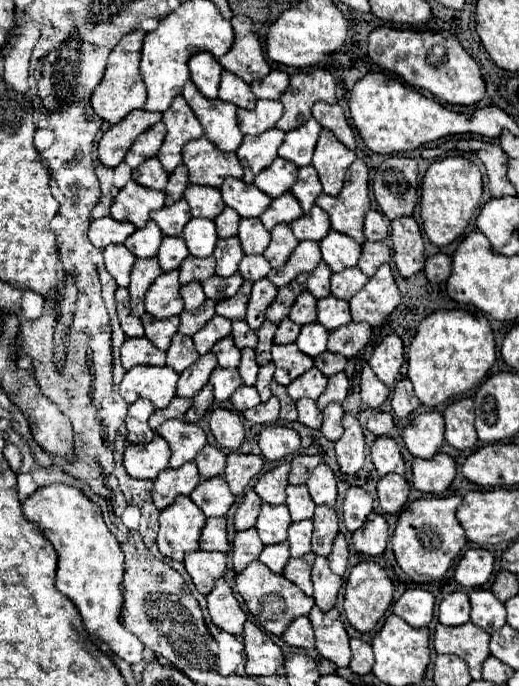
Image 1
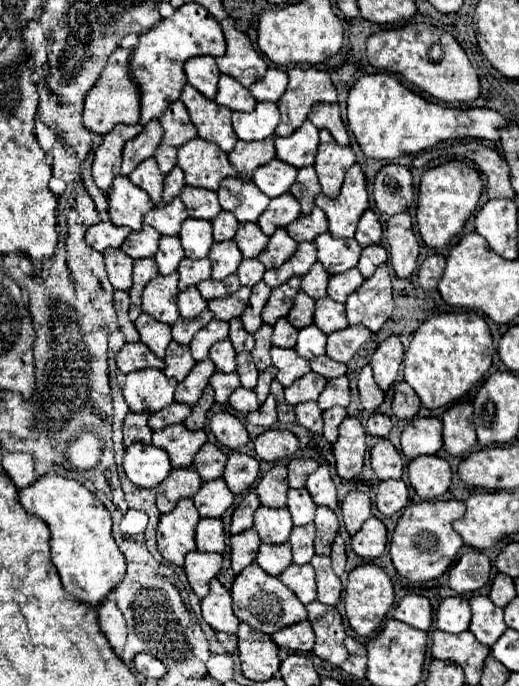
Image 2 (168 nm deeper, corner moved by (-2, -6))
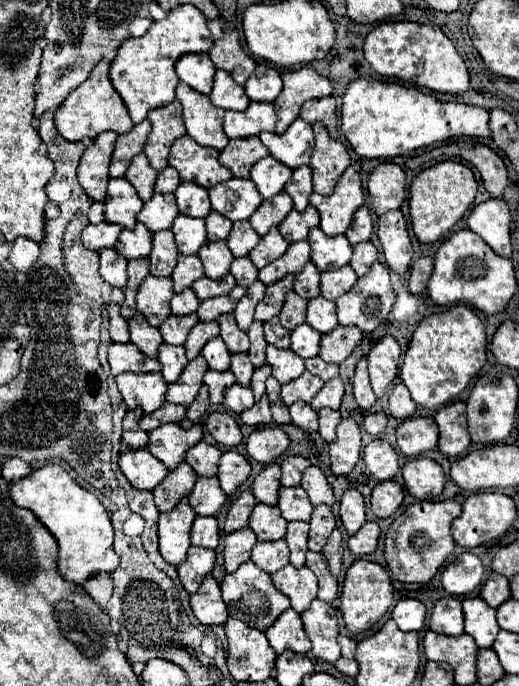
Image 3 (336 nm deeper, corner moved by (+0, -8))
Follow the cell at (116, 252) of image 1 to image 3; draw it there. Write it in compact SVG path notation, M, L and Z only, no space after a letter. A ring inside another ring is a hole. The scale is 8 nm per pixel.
M102 249L100 251L100 275L106 283L112 287L124 287L128 281L126 275L126 259L120 257L114 249Z

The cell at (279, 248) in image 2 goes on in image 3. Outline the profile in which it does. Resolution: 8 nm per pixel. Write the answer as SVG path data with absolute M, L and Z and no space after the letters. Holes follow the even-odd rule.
M272 227L272 229L260 239L260 243L250 251L250 259L252 259L252 263L254 263L258 269L262 269L262 267L266 267L268 263L272 263L274 259L282 257L282 255L286 253L286 249L288 249L288 243L286 243L284 237L280 235L280 231L278 231L276 227Z

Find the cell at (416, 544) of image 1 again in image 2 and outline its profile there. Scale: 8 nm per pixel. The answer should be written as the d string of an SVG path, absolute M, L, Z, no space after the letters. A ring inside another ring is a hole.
M420 501L408 505L400 515L390 539L390 557L398 575L410 581L438 579L454 561L462 547L462 537L452 529L452 521L460 519L466 511L462 501Z

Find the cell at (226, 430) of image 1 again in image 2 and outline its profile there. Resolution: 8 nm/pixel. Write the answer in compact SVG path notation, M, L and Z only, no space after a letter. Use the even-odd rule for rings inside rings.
M216 413L210 419L210 429L224 447L230 447L234 451L250 441L246 427L230 413Z

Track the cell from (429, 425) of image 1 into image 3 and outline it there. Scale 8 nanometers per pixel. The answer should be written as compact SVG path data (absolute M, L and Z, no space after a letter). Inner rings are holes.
M412 417L396 429L398 447L406 457L432 451L438 445L438 425L432 417Z

